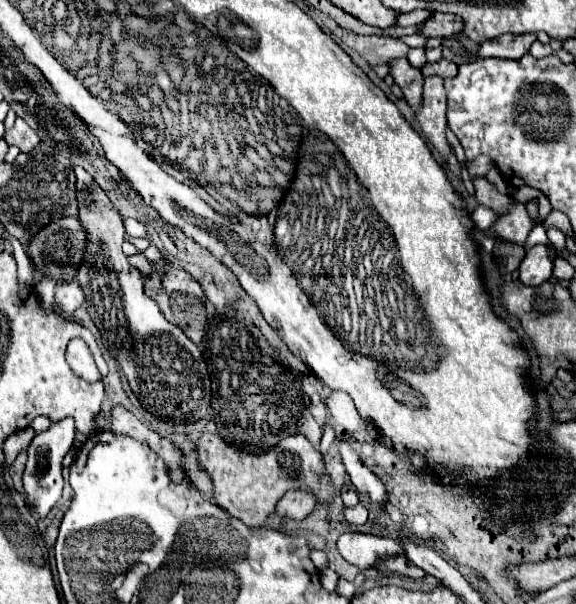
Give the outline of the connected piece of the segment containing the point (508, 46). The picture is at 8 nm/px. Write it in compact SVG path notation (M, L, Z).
M505 33L501 37L489 39L481 43L479 47L479 57L501 57L501 59L521 59L531 43L537 39L535 33L521 33L521 35L511 35Z

